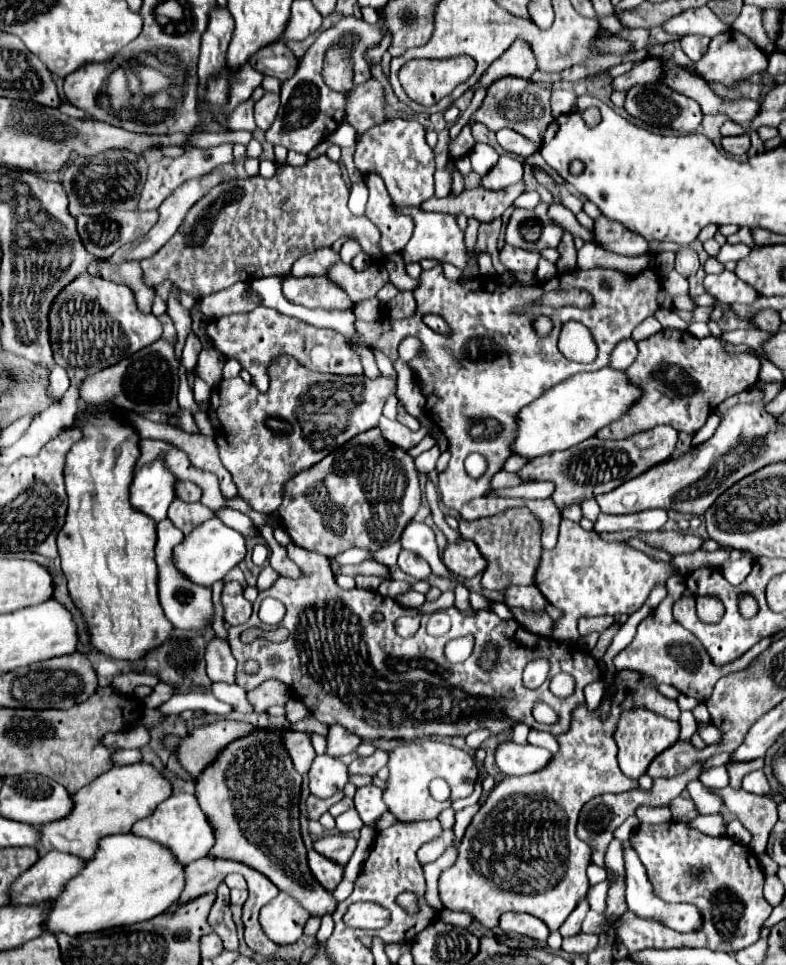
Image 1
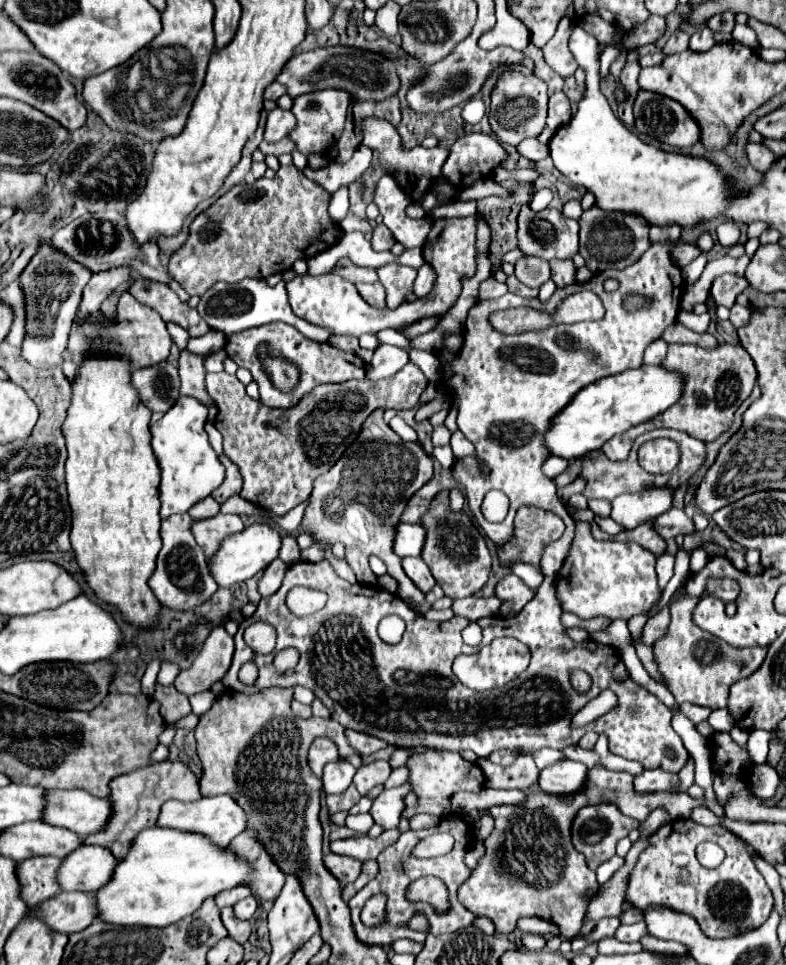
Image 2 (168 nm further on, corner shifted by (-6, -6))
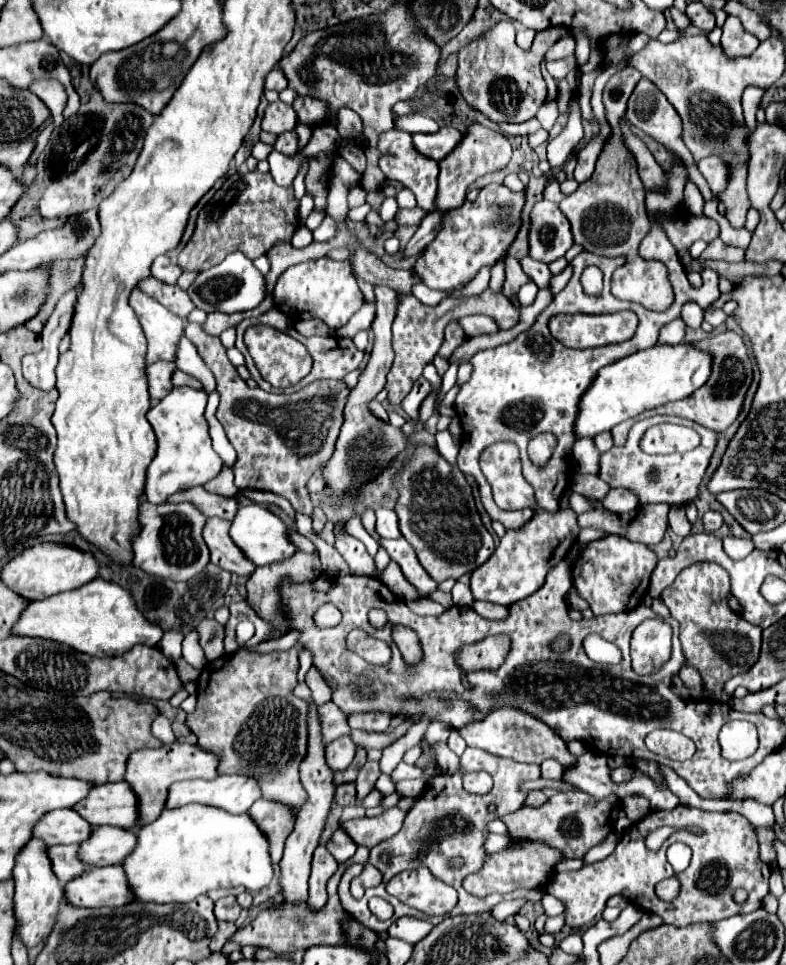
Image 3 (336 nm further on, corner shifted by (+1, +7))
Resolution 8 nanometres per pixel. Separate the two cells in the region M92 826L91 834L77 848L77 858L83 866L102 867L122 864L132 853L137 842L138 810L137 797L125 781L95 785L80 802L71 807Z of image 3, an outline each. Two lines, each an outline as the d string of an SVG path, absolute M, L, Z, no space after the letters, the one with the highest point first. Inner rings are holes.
M125 781L95 785L80 802L71 807L92 828L113 825L137 831L137 797Z
M113 825L98 826L92 828L88 839L79 843L77 858L86 868L122 864L124 858L132 853L136 842L135 830Z

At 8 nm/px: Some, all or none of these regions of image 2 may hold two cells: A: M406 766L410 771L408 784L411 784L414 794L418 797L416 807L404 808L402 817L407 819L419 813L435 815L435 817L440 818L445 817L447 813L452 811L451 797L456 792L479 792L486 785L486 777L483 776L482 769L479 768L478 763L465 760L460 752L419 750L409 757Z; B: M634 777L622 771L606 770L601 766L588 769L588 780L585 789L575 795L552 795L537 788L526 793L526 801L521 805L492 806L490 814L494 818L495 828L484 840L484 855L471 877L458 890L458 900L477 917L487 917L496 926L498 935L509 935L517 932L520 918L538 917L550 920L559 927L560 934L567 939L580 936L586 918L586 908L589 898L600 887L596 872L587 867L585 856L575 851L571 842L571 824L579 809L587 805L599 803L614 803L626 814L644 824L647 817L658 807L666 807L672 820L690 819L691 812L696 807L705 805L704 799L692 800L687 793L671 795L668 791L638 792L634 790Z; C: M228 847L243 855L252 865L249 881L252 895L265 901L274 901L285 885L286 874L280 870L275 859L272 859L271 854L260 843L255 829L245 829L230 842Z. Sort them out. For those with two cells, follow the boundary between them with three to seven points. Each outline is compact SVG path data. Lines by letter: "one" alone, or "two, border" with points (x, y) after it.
A: one
B: one
C: one

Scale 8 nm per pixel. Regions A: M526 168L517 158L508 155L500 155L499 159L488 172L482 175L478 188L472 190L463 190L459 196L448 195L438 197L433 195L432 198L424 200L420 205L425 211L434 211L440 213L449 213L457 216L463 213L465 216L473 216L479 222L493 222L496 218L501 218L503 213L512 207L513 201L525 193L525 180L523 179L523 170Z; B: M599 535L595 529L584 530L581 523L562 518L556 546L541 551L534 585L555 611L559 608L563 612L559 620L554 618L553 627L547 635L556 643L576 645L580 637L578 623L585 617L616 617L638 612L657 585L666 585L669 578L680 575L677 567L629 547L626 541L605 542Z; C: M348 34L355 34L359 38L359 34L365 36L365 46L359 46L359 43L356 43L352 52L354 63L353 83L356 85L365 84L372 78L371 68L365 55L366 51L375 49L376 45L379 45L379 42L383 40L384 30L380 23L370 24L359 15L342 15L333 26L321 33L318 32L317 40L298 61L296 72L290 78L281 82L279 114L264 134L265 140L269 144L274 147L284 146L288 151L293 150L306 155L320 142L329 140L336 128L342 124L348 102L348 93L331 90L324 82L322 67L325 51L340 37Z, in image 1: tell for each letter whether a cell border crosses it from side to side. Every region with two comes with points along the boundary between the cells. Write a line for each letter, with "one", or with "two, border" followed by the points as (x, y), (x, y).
A: two, border (522, 179), (499, 190), (479, 187)
B: one
C: one

